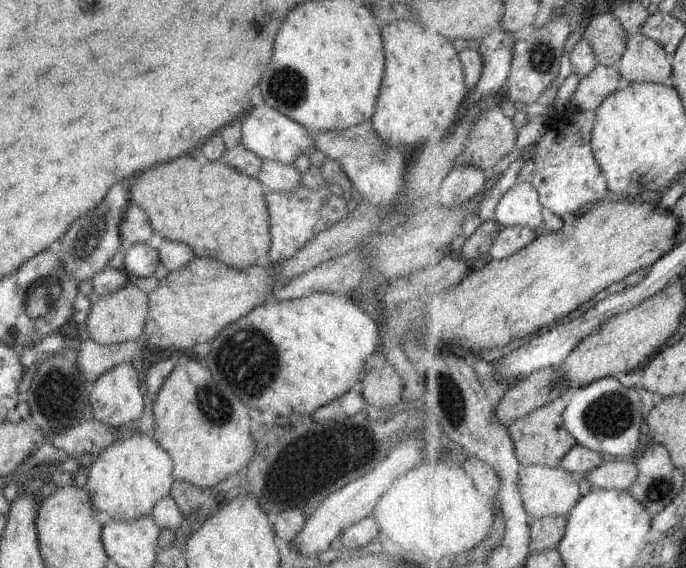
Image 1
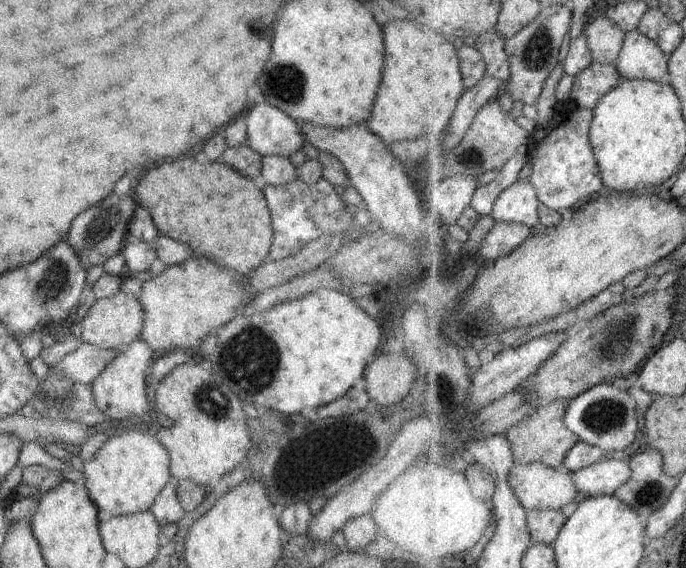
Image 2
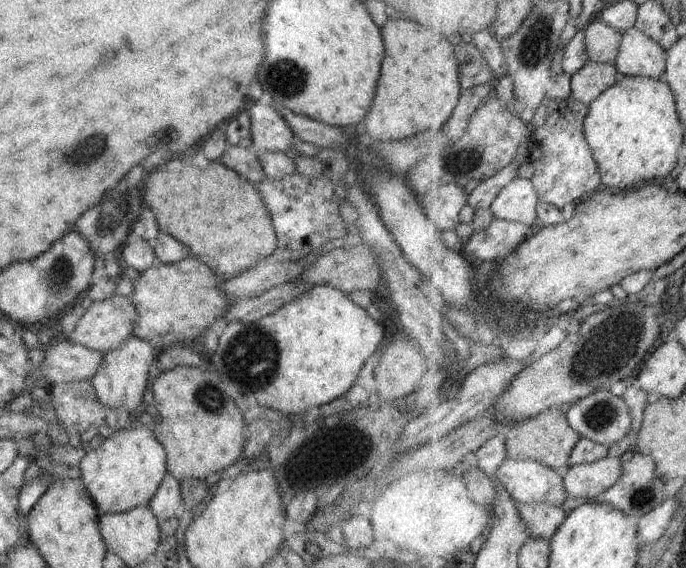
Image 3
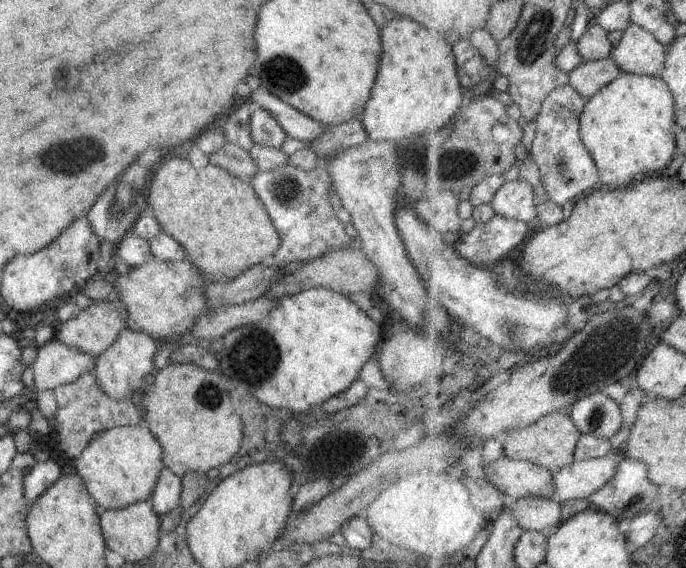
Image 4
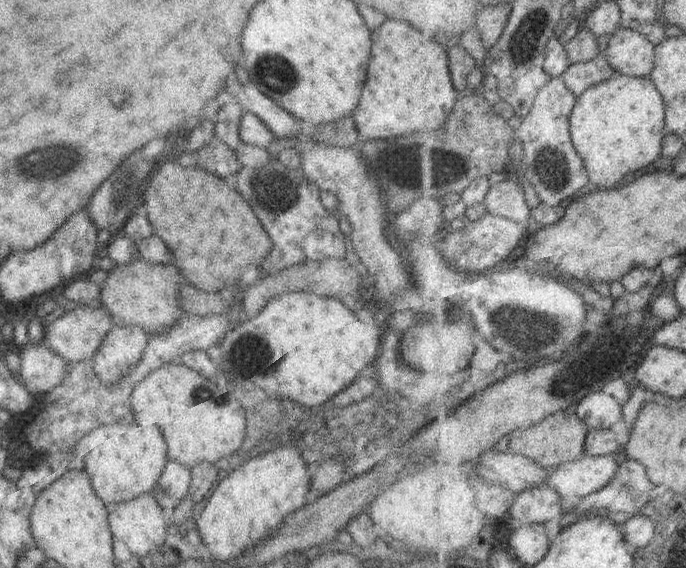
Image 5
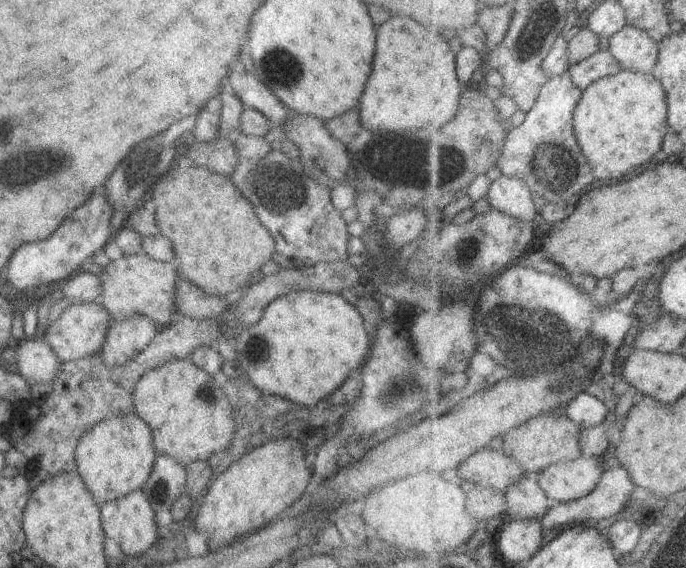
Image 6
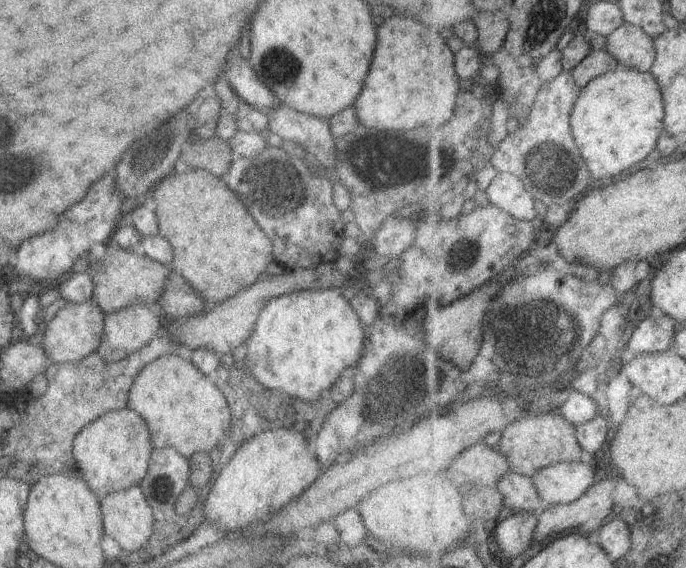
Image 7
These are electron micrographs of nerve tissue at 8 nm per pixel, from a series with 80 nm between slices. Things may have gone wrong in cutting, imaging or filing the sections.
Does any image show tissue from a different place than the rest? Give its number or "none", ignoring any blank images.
none

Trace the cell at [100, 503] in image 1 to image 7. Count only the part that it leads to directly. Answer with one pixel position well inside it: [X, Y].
[112, 453]

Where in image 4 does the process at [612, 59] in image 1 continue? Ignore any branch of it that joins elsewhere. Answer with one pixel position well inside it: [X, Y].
[595, 45]

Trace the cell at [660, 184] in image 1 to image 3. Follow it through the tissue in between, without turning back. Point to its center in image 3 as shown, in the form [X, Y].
[635, 129]

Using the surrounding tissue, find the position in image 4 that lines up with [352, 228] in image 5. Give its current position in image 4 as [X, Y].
[359, 226]

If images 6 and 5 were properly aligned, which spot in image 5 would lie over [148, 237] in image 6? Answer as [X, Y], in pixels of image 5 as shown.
[141, 239]

